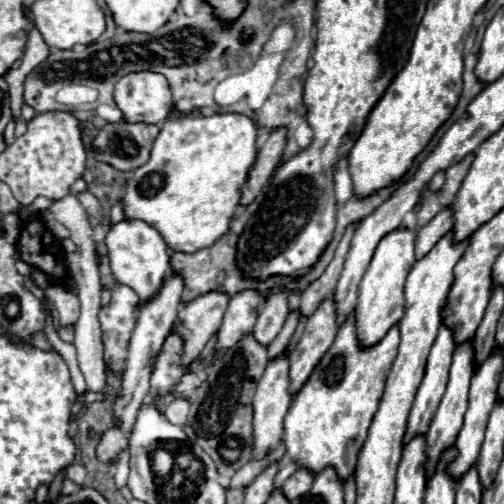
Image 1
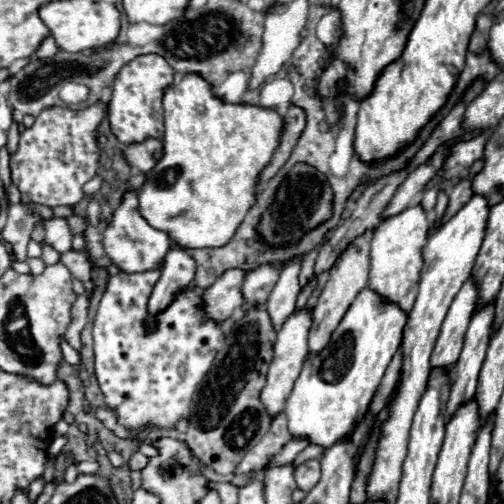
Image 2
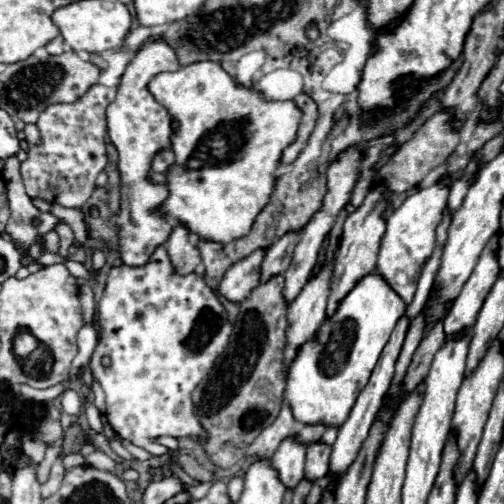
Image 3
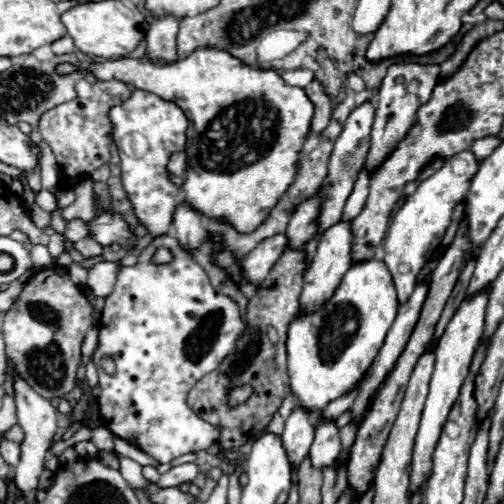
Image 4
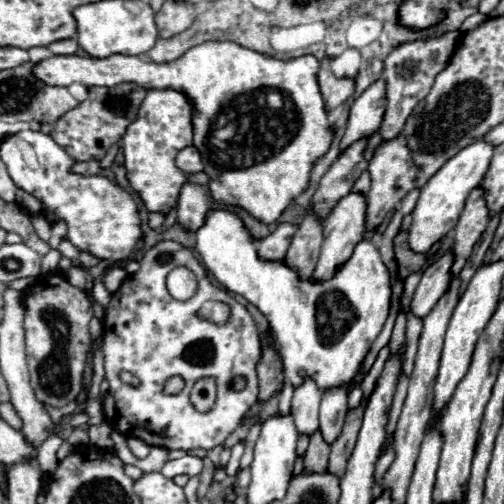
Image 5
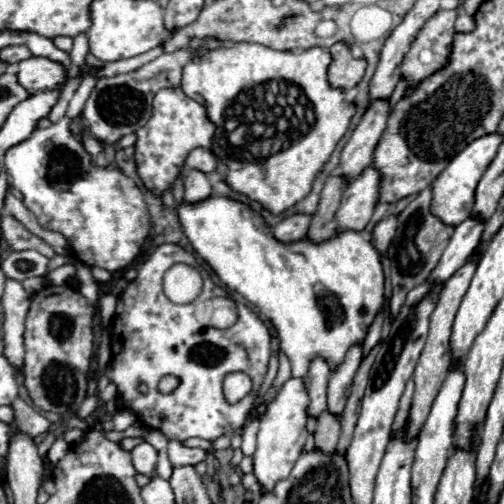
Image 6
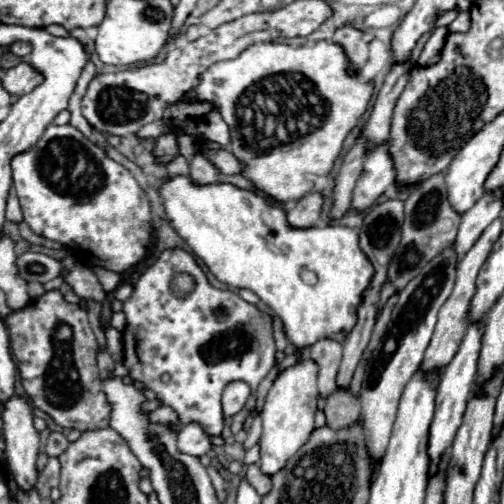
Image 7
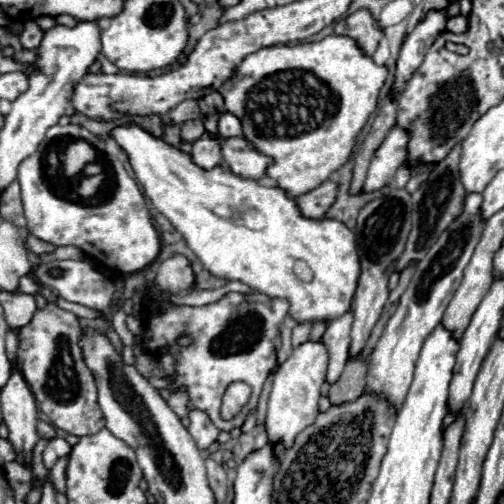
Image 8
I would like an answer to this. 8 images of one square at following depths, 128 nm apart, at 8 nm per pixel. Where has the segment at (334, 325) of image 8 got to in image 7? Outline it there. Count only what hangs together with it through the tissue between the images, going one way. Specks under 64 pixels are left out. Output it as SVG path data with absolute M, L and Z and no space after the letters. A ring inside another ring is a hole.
M334 338L318 340L310 348L310 358L316 360L320 366L318 388L320 388L320 396L324 398L328 398L336 390L336 374L338 374L340 360L342 360L342 348L344 344Z

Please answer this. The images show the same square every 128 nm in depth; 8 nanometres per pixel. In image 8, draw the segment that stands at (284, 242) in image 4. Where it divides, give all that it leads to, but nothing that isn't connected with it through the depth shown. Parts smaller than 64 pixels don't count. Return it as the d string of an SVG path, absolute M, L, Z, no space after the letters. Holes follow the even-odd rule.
M326 180L318 188L298 196L296 202L298 202L298 208L304 216L322 218L328 212L328 208L334 204L336 194L338 194L338 184L332 180Z

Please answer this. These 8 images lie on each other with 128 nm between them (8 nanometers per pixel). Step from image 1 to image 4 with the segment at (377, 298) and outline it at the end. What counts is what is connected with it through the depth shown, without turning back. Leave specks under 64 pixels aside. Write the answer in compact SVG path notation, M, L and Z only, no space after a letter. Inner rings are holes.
M470 150L458 152L456 156L448 158L442 164L442 168L436 170L428 180L422 180L418 184L418 190L404 202L404 206L392 218L388 236L384 240L384 252L386 252L384 262L394 278L394 286L398 292L398 304L404 304L410 298L416 286L418 270L426 264L432 248L440 246L442 236L452 222L454 206L466 198L468 188L478 168L480 168L480 160Z

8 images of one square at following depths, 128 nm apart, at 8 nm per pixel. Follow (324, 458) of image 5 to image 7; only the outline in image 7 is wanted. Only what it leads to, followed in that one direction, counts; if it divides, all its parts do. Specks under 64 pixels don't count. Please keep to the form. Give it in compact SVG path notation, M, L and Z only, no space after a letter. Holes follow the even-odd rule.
M336 388L326 400L326 424L330 428L342 428L354 424L360 418L360 398L350 388Z

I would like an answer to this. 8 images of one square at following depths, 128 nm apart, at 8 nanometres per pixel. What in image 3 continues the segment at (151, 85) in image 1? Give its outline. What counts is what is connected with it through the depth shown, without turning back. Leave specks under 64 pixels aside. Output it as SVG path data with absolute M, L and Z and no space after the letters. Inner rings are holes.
M164 36L146 42L134 60L128 64L122 74L116 100L108 106L108 136L120 154L120 178L122 178L122 204L118 212L120 224L120 256L128 266L142 266L148 262L152 252L164 244L172 232L172 220L162 212L164 200L168 198L168 188L164 184L154 184L150 180L152 160L156 152L172 146L172 114L160 106L154 96L148 92L150 80L160 72L174 71L180 68L174 48L164 40Z

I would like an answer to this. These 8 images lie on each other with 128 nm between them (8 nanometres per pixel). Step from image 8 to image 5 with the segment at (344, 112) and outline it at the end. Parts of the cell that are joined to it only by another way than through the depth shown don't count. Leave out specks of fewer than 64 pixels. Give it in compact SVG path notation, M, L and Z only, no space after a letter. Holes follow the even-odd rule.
M204 42L200 46L194 46L190 48L184 56L180 56L178 60L174 62L168 62L168 64L156 64L156 62L142 62L138 56L108 56L108 58L82 58L82 56L50 56L46 60L40 60L34 64L32 68L32 74L42 80L44 84L48 86L70 86L74 82L82 84L82 86L114 86L114 84L120 84L120 82L134 82L138 86L144 86L144 88L174 88L174 90L180 90L184 92L192 106L194 106L194 146L198 148L198 152L204 156L204 172L210 176L210 190L212 190L212 198L214 200L220 200L224 204L232 204L232 206L240 206L244 210L248 210L254 218L258 218L260 222L264 224L272 224L280 218L280 214L292 204L292 200L296 200L306 188L308 188L308 180L310 180L310 170L312 170L312 164L316 164L316 160L320 160L320 156L324 156L332 144L332 138L334 138L334 126L328 122L328 110L324 106L324 98L322 98L322 92L320 92L320 86L318 86L318 68L320 68L320 62L316 56L312 54L306 54L306 56L300 56L300 58L290 58L290 60L278 60L274 56L266 56L262 52L252 52L250 48L244 48L240 44L232 44L232 42Z

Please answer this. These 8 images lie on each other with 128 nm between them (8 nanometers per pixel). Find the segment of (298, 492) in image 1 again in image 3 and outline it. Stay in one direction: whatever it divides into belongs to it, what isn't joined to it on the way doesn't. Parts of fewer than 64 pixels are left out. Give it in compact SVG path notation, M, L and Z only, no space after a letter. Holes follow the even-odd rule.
M312 442L308 444L308 456L306 456L306 478L318 480L328 474L328 456L332 454L332 446L324 442Z

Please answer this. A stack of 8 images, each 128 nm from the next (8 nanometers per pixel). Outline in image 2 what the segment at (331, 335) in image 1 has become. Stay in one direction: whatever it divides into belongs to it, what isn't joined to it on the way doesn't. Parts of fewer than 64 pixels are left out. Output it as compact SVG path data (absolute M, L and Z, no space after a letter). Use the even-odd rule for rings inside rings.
M366 230L364 234L360 234L346 250L344 256L340 256L340 260L336 260L336 264L330 268L330 278L326 282L326 290L322 290L318 304L314 306L314 324L310 330L310 338L308 338L308 354L316 354L320 352L328 340L330 334L336 330L338 322L342 320L344 312L348 310L348 306L352 304L352 300L356 298L356 294L366 288L368 284L368 264L370 264L370 244L372 244L372 236L374 230Z

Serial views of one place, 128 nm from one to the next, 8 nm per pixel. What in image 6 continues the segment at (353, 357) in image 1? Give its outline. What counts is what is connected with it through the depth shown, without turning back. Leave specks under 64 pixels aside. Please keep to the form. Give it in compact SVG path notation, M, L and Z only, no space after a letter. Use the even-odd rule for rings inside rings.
M208 196L200 202L180 202L176 206L182 232L190 240L196 254L210 264L222 284L240 292L248 302L252 302L276 328L280 338L280 350L290 358L292 376L304 378L312 358L322 356L332 368L344 360L350 346L364 340L370 322L384 302L384 272L378 252L360 232L342 230L324 242L312 242L302 238L298 242L280 242L272 236L266 220L254 212L248 204L226 198ZM314 284L322 284L326 298L318 296Z

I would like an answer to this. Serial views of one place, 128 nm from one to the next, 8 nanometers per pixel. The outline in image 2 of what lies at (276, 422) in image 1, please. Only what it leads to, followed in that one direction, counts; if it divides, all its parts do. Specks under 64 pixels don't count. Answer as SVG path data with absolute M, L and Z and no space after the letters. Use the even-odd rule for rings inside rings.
M304 306L300 310L294 310L292 316L288 316L288 320L282 324L282 328L278 332L278 338L274 344L274 360L272 360L270 370L268 370L268 382L260 394L262 404L266 406L266 410L272 418L284 410L284 402L292 390L292 384L298 378L302 364L308 356L308 332L310 332L310 328L312 328L312 310L308 306Z

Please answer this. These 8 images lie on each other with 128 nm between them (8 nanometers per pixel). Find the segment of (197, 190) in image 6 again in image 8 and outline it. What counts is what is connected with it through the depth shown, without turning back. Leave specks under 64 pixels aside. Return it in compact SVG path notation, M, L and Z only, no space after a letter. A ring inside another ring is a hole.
M204 132L192 146L192 158L200 168L214 168L222 164L222 138L212 138L208 132Z

